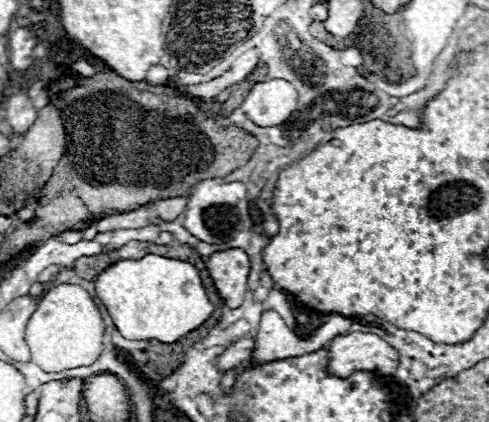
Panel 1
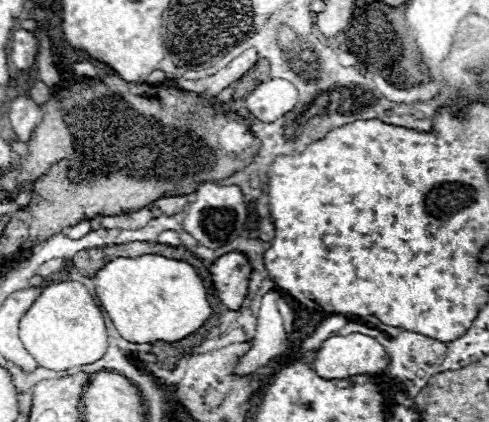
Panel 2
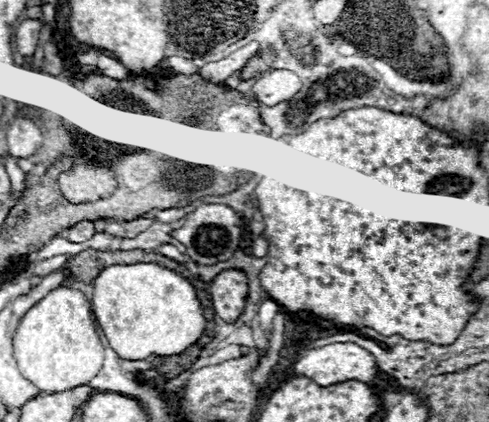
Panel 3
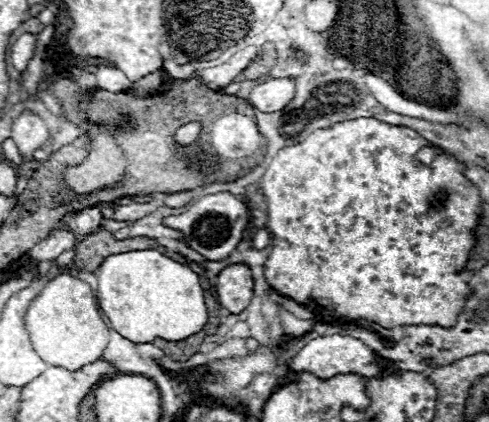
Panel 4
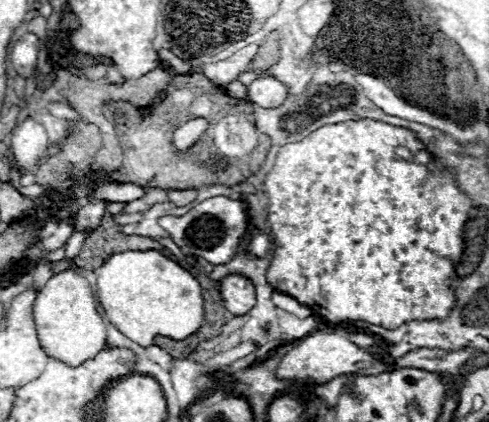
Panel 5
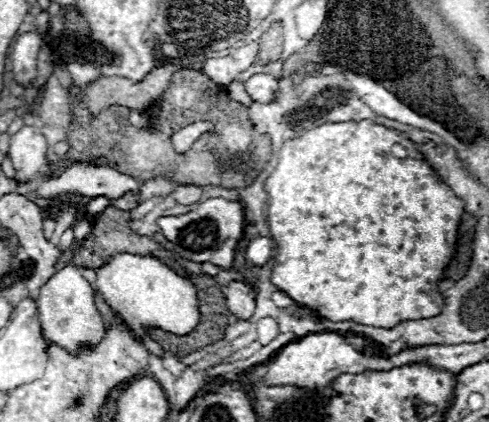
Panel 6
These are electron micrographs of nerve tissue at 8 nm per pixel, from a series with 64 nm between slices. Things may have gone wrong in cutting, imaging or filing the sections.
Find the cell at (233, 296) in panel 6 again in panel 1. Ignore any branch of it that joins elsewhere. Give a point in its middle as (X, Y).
(229, 270)

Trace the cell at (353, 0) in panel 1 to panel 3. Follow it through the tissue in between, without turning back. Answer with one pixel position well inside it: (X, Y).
(328, 9)

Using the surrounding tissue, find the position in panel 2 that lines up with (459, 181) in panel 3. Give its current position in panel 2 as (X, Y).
(456, 190)

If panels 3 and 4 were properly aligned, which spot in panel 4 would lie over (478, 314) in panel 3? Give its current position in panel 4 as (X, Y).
(482, 301)

